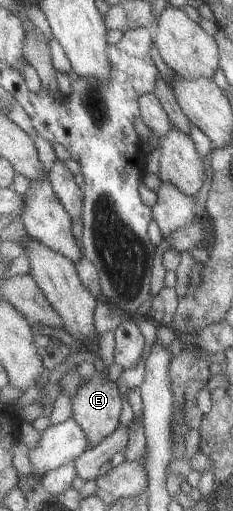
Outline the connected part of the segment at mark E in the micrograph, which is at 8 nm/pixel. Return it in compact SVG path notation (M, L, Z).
M98 375L87 378L71 400L72 417L84 428L94 447L120 428L124 394L118 384Z

